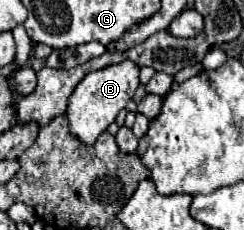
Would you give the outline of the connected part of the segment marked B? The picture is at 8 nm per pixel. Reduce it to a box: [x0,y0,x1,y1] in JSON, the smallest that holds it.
[67,61,139,145]

